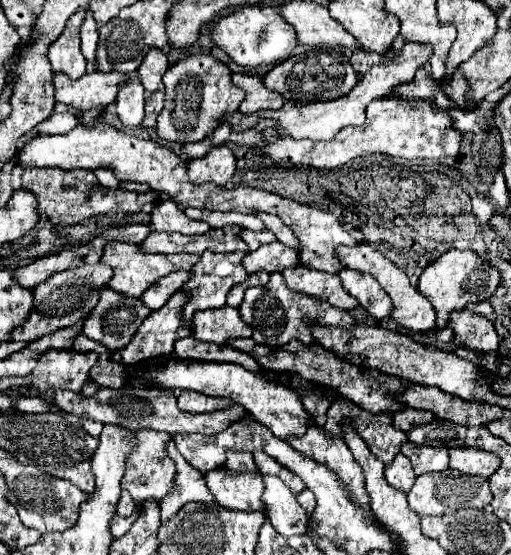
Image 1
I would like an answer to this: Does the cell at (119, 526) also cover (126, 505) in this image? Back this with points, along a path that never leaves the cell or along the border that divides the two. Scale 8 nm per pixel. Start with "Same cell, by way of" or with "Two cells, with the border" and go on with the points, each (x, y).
Two cells, with the border (116, 515), (122, 517), (131, 516), (131, 514), (134, 514), (134, 511), (136, 510), (136, 503)

